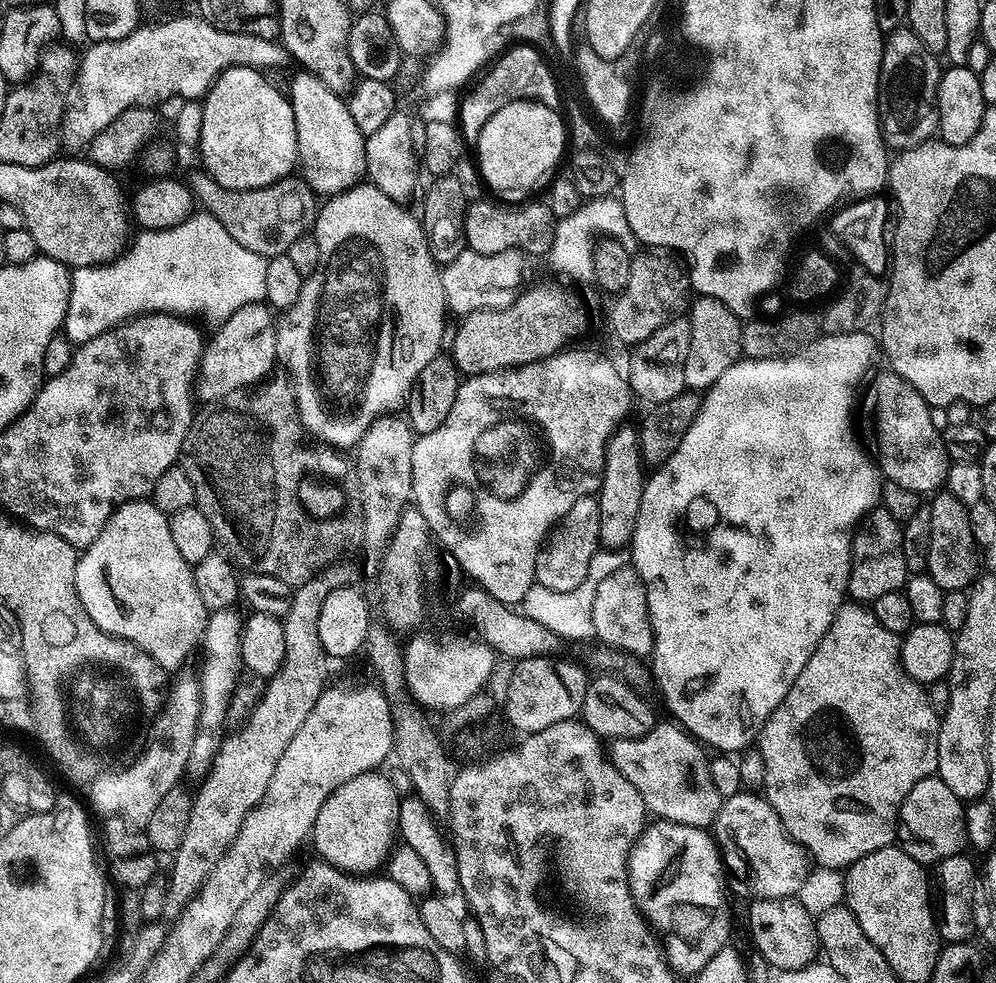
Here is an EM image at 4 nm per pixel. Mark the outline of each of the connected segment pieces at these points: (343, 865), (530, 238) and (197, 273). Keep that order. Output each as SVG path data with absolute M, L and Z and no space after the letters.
M373 770L358 774L350 778L350 782L342 782L342 786L322 802L310 837L319 859L353 874L375 873L379 869L376 867L385 863L398 836L396 827L402 796L382 773Z
M488 198L473 199L466 210L464 225L468 248L478 254L502 254L506 250L516 250L521 254L533 252L534 255L543 257L552 247L552 239L556 233L556 220L552 211L548 209L547 203L544 202L540 204L495 204Z
M196 210L178 226L153 232L140 230L137 233L115 259L105 264L71 269L70 302L62 325L63 335L71 345L90 342L90 338L98 338L98 334L134 316L143 316L145 312L192 314L188 312L202 311L215 322L223 322L230 318L230 314L242 310L242 306L264 300L268 260L230 238L230 234L226 234L226 226L222 226L222 222L210 213Z

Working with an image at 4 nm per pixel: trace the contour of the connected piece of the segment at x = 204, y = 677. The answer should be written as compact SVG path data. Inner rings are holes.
M235 607L226 610L218 610L211 613L208 624L204 627L203 639L208 640L208 669L199 673L200 682L200 718L198 730L194 734L194 747L190 749L187 773L195 778L207 776L212 769L214 758L218 754L220 744L226 735L224 719L230 715L228 702L232 697L232 691L236 688L237 680L242 676L242 665L240 663L240 629L242 627L242 616L236 613Z

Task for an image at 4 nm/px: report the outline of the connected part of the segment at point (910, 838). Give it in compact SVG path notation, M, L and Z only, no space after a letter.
M939 776L922 778L922 782L906 794L900 807L898 840L904 852L925 866L935 866L946 858L961 855L968 844L964 806L965 801L958 799Z

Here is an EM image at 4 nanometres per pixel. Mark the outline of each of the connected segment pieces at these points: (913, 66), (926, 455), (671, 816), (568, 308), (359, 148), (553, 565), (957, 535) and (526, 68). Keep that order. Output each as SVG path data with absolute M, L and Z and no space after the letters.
M905 26L887 33L880 67L876 109L880 115L880 133L885 145L892 150L926 144L937 135L936 91L942 64L937 57Z
M884 370L872 384L872 404L876 407L876 452L874 460L883 479L898 482L906 490L932 494L945 487L950 463L941 429L936 429L933 409L898 373Z
M656 722L641 737L613 739L606 748L607 759L616 767L618 774L622 774L638 794L642 794L644 807L653 817L711 829L720 813L722 798L710 779L709 753L679 724L667 723Z
M542 286L519 293L506 308L480 308L459 321L459 328L452 342L450 355L461 375L481 376L486 372L500 372L502 369L517 368L530 362L544 360L563 351L584 328L584 314L575 300L558 288Z
M297 71L286 95L292 101L296 123L296 155L302 178L321 197L336 196L365 179L363 132L354 126L347 103L331 92L312 72Z
M587 496L586 498L578 498L578 502L574 502L574 506L570 506L570 510L566 510L566 514L561 520L552 527L547 540L540 548L540 553L536 559L536 583L541 584L545 588L552 591L570 591L583 582L587 576L587 568L590 566L590 560L594 557L597 549L601 547L600 531L598 530L598 522L600 521L600 502L596 496Z
M940 490L931 497L927 505L930 510L930 554L928 555L927 575L938 582L944 593L965 590L977 579L976 560L978 549L974 534L970 534L968 505L958 502L954 494Z
M520 44L517 48L510 49L496 65L494 64L463 93L465 96L464 101L460 104L458 127L460 135L464 137L465 141L475 142L482 134L482 126L486 126L486 122L490 122L490 118L494 118L494 114L498 114L498 110L502 110L502 106L506 106L510 102L536 100L542 106L550 106L555 109L561 107L560 88L556 85L556 80L552 77L547 62L540 57L538 49L531 48L528 44Z

